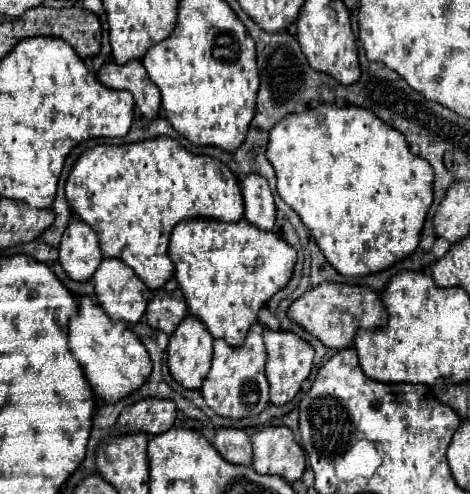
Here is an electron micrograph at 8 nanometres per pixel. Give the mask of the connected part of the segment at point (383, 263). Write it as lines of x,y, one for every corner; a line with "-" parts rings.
318,104
314,108
306,108
302,114
288,114
282,120
278,120
274,124
274,128
270,128
266,156
272,162
274,170
276,170
280,198
292,210
296,210
296,214
302,218
304,226
310,230
312,238
316,240
316,244
322,250
322,254
326,256
326,260
342,276
364,276
364,274
380,272
380,270
392,266
392,264
396,264
404,256
410,256
416,250
416,244
420,240
420,232
422,232
422,226
424,226
424,218
426,218
428,208
432,204
434,172
432,172
432,166
426,160
420,160
420,156
414,156
410,152
406,136
400,130
384,124
376,114
372,114
372,112
368,112
366,108
360,108
360,106
336,106
336,104

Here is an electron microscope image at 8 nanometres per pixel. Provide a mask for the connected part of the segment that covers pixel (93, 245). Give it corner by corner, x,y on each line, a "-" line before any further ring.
70,218
58,250
62,268
72,280
78,282
90,280
102,260
100,242
94,228
84,224
80,218

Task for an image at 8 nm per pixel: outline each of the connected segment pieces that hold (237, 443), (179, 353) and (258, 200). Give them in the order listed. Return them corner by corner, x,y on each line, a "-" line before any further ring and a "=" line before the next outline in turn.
216,428
212,436
212,446
220,456
232,464
250,464
252,444
244,430
240,428
=
188,314
170,336
168,366
170,374
184,388
200,388
212,360
212,334
192,314
=
248,174
242,180
242,196
244,196
244,218
250,224
272,230
276,222
276,206
268,186
268,180
260,174

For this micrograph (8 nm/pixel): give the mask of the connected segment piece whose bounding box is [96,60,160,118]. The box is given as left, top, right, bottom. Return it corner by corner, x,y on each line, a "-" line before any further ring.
130,60
126,64
106,62
98,70
98,80
114,90
128,90
134,96
136,106
140,108
144,118
154,118
160,110
160,90
146,74
140,60

